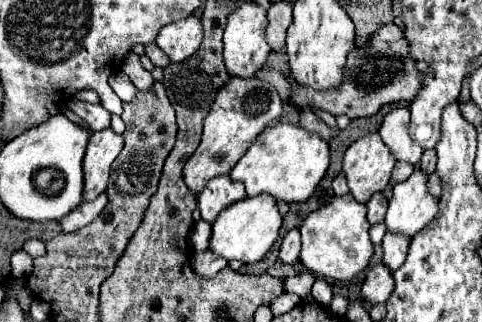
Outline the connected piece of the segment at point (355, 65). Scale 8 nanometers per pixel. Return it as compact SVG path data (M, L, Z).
M386 24L382 26L364 48L354 48L348 54L348 64L346 64L346 78L342 86L328 90L328 92L318 92L308 86L298 86L298 82L290 76L288 82L294 88L292 94L292 104L302 106L302 108L320 108L326 110L334 116L346 114L348 118L362 118L362 116L372 116L380 110L380 106L390 104L390 102L400 102L400 100L414 100L422 86L422 74L414 68L414 60L408 52L408 42L404 38L404 32L396 24Z

